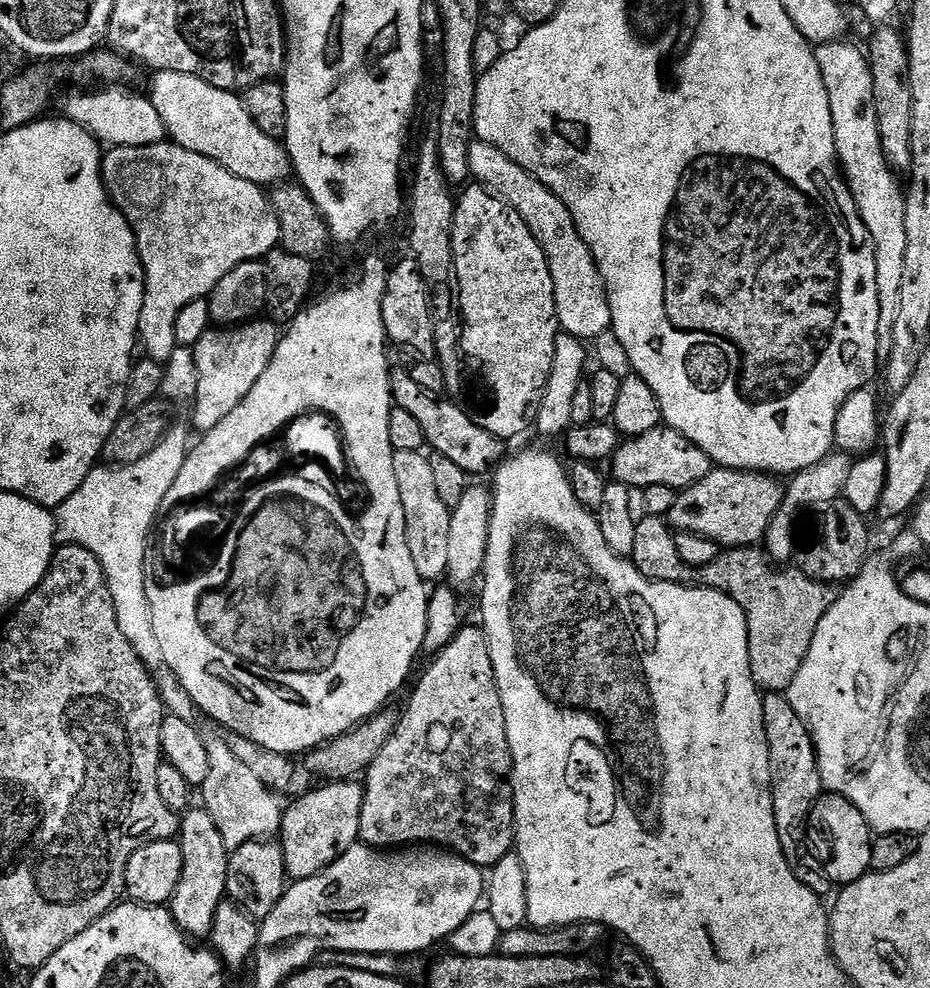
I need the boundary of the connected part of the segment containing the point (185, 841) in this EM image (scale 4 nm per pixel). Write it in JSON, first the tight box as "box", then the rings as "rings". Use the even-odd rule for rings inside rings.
{"box":[170,806,230,937],"rings":[[[192,806],[183,813],[178,833],[178,843],[182,850],[182,878],[178,878],[178,890],[174,890],[170,901],[170,911],[174,922],[185,936],[211,937],[214,914],[218,914],[221,900],[228,896],[228,857],[230,850],[214,826],[214,818],[203,807]]]}

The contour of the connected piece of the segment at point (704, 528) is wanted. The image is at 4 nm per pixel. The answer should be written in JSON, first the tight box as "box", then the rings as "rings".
{"box":[667,467,785,549],"rings":[[[713,467],[702,482],[683,489],[667,519],[673,529],[710,538],[721,549],[751,548],[759,545],[768,532],[774,514],[784,500],[785,489],[779,479],[763,472],[745,472],[739,468]]]}

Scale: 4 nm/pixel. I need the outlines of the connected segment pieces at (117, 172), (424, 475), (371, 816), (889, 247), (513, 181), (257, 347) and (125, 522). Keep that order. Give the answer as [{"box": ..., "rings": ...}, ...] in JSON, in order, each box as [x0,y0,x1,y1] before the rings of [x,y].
[{"box":[102,142,280,362],"rings":[[[171,142],[142,144],[138,148],[109,147],[102,156],[102,175],[104,177],[104,188],[108,191],[108,199],[123,214],[136,236],[136,249],[144,267],[144,301],[142,302],[142,314],[140,315],[139,343],[142,348],[148,351],[145,352],[147,359],[167,362],[170,354],[174,354],[174,350],[178,347],[174,338],[174,322],[178,318],[182,306],[190,306],[190,302],[210,297],[222,278],[225,278],[226,274],[236,267],[242,264],[263,261],[271,252],[277,251],[280,244],[280,223],[276,217],[276,211],[272,209],[269,197],[261,185],[246,182],[246,178],[238,178],[234,174],[230,174],[230,170],[226,170],[218,162],[214,162],[202,154],[194,154],[194,150],[186,150],[182,146]]]},{"box":[393,450,452,582],"rings":[[[402,450],[393,452],[394,478],[398,481],[398,494],[402,497],[402,510],[406,510],[406,542],[410,546],[410,558],[425,582],[443,581],[448,574],[450,518],[452,509],[438,498],[434,482],[434,466],[430,466],[424,452]]]},{"box":[360,626,516,870],"rings":[[[468,626],[461,627],[460,631],[450,643],[444,647],[440,652],[435,653],[432,665],[424,672],[424,677],[416,684],[416,689],[412,692],[412,697],[408,700],[408,709],[403,713],[399,713],[396,729],[390,738],[390,742],[386,742],[386,746],[382,746],[382,750],[378,754],[378,758],[374,758],[374,762],[368,768],[366,773],[366,783],[364,784],[364,801],[362,802],[362,818],[360,819],[360,840],[367,844],[368,847],[377,850],[396,850],[401,846],[439,846],[441,849],[447,850],[457,856],[461,856],[464,860],[469,860],[471,864],[477,864],[481,870],[488,870],[497,864],[502,857],[513,851],[516,843],[516,807],[514,806],[514,798],[512,797],[512,781],[510,779],[512,774],[512,751],[510,750],[510,742],[506,738],[506,718],[502,714],[502,698],[498,694],[498,682],[494,678],[494,662],[490,662],[490,646],[484,637],[483,627],[476,626],[476,628],[468,628]]]},{"box":[815,42,906,330],"rings":[[[833,42],[815,49],[826,94],[830,94],[830,114],[834,122],[836,154],[842,175],[852,192],[866,230],[874,242],[874,262],[878,266],[878,302],[881,330],[896,328],[900,311],[898,293],[902,287],[902,269],[906,258],[905,189],[896,182],[897,175],[888,165],[878,134],[878,114],[874,110],[874,78],[870,74],[867,55],[852,44]]]},{"box":[470,139,612,342],"rings":[[[473,139],[470,146],[470,170],[475,183],[518,210],[530,234],[542,246],[542,254],[546,254],[550,266],[550,278],[554,278],[554,302],[561,329],[585,342],[595,342],[603,332],[609,331],[612,315],[604,279],[594,262],[594,254],[590,254],[590,246],[582,242],[582,234],[578,234],[578,226],[564,203],[538,178],[522,170],[518,162],[506,158],[502,150],[478,139]]]},{"box":[190,318,282,434],"rings":[[[257,318],[239,326],[220,326],[209,330],[195,346],[198,366],[198,394],[191,405],[190,424],[197,433],[203,434],[216,428],[254,390],[254,382],[262,378],[266,366],[270,366],[272,355],[280,345],[282,332],[271,319]]]},{"box":[54,423,198,722],"rings":[[[173,423],[160,444],[139,462],[93,468],[82,486],[55,509],[54,515],[56,538],[61,545],[77,544],[98,558],[110,586],[110,598],[114,598],[118,627],[126,634],[126,642],[134,646],[134,654],[138,654],[140,661],[154,674],[165,709],[171,715],[192,722],[198,716],[196,703],[188,697],[176,675],[164,666],[162,646],[154,634],[154,614],[150,614],[150,602],[146,598],[146,554],[152,530],[156,527],[156,515],[190,451],[190,428],[184,424]]]}]

